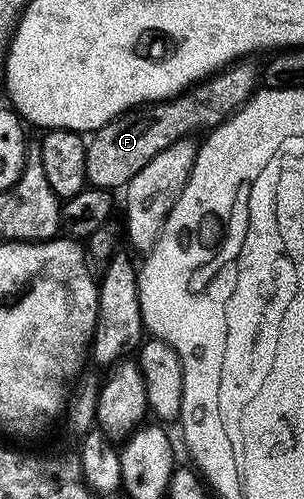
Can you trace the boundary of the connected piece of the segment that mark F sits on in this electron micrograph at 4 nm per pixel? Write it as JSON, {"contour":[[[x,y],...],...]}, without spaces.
{"contour":[[[240,59],[234,65],[214,73],[212,77],[207,77],[199,84],[192,85],[186,93],[172,97],[169,101],[132,109],[124,113],[122,117],[114,117],[108,125],[102,125],[100,129],[94,130],[87,141],[85,159],[88,186],[112,191],[122,190],[133,179],[133,175],[137,175],[137,171],[141,171],[141,167],[145,167],[145,163],[149,163],[149,159],[153,159],[153,155],[165,151],[165,147],[177,143],[183,137],[194,134],[194,129],[210,131],[223,124],[224,121],[228,121],[250,99],[260,84],[261,73],[257,65],[255,69],[253,62],[254,60],[251,59]]]}

